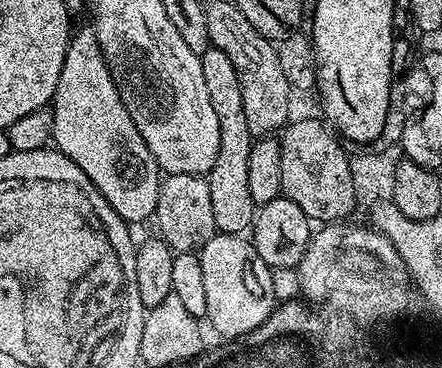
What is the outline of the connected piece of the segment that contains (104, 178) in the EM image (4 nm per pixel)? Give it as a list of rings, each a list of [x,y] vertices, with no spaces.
[[[86,26],[73,33],[60,70],[60,82],[52,101],[54,113],[53,147],[63,152],[104,194],[108,206],[120,214],[127,225],[135,226],[154,215],[163,177],[152,150],[140,138],[128,106],[116,90],[116,82],[104,62],[93,27]]]

